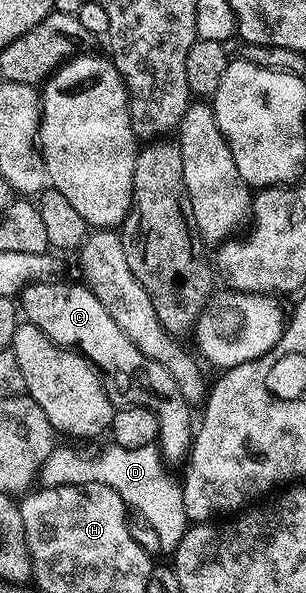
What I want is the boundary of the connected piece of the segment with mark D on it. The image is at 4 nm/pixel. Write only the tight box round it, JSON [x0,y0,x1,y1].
[40,444,189,554]

